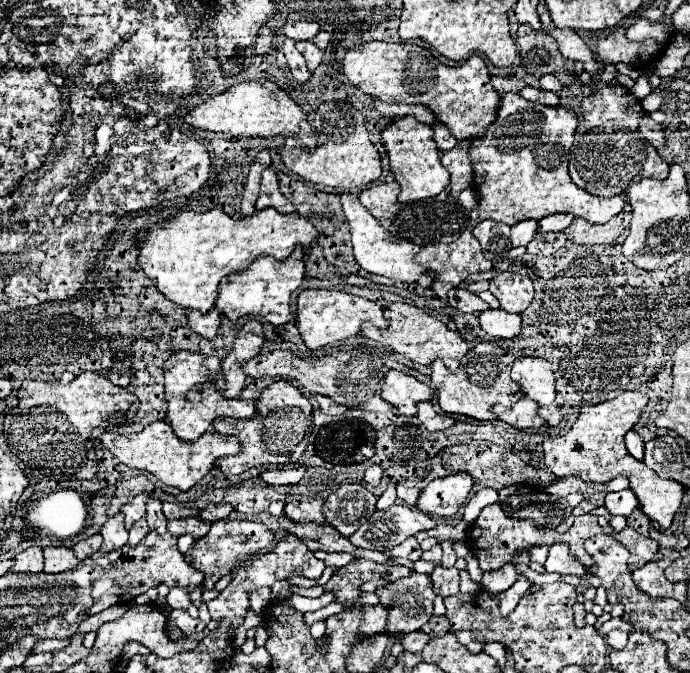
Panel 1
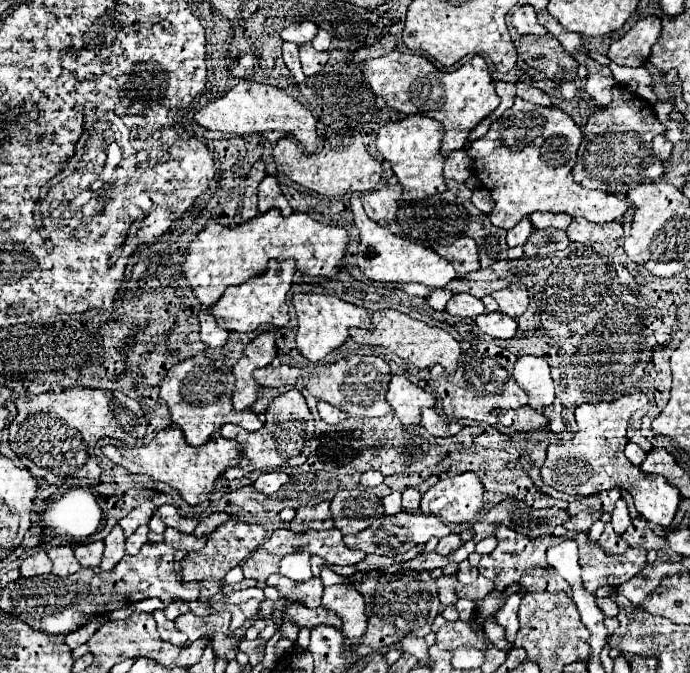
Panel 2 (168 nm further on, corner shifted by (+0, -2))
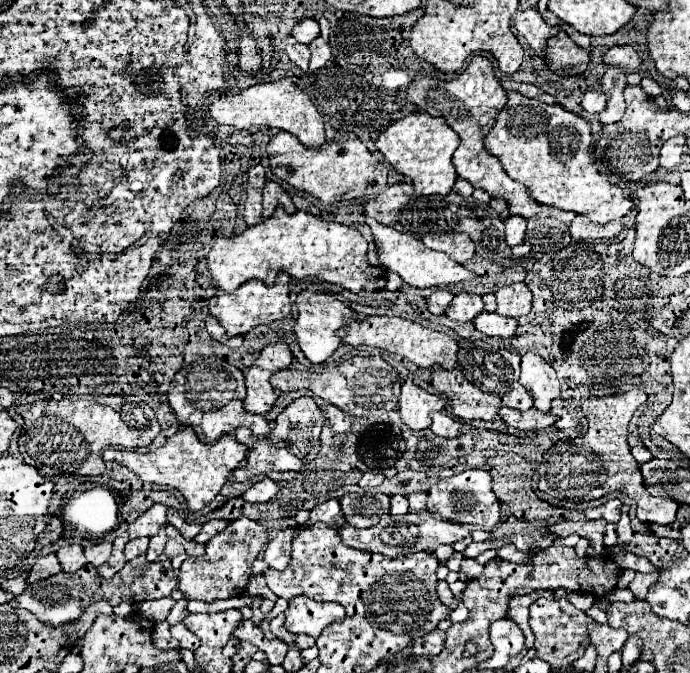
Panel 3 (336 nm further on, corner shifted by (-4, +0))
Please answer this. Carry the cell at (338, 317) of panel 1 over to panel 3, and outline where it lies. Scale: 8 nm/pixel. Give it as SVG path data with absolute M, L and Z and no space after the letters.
M303 290L299 292L297 300L297 310L299 310L299 316L295 320L295 326L293 326L293 332L297 336L297 342L299 342L299 348L303 350L305 358L313 364L319 364L319 362L325 362L335 350L337 346L341 344L339 336L337 336L337 330L341 326L345 326L345 322L349 318L355 318L355 312L351 308L347 308L345 304L341 304L339 300L335 300L331 294L323 294L323 292L313 292L313 290Z

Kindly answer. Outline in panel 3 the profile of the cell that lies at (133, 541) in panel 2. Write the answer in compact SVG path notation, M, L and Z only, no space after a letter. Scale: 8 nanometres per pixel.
M137 538L137 540L129 540L125 546L125 560L133 560L139 554L145 554L149 546L147 538Z

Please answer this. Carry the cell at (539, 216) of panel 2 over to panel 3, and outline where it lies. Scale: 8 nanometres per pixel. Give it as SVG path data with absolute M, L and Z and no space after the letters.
M475 56L469 62L467 70L449 82L435 80L429 76L417 76L407 90L407 100L417 104L419 110L425 110L431 116L451 118L451 128L461 138L461 144L453 156L453 164L457 168L459 178L471 182L473 188L485 190L493 198L507 200L511 206L511 214L515 214L515 216L523 216L523 218L549 218L551 216L565 224L571 224L571 220L575 218L575 212L557 210L557 208L551 208L551 206L531 200L531 194L527 192L527 188L523 188L523 184L511 180L507 176L507 172L503 172L503 166L499 164L499 160L485 150L483 138L489 132L489 128L493 126L499 110L503 110L503 106L507 104L507 92L503 90L501 82L495 78L493 66L485 56Z

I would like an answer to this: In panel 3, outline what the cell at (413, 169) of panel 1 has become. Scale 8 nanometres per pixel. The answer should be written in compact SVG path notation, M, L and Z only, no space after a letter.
M413 112L405 118L391 124L375 142L377 150L385 156L385 160L403 176L411 178L415 194L449 194L457 174L451 162L455 148L459 146L459 136L447 126L443 118L433 118L425 112Z

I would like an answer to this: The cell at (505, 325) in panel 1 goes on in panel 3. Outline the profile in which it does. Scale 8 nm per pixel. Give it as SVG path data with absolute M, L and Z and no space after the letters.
M481 312L475 320L473 320L475 328L485 334L485 336L497 336L497 338L509 338L515 334L517 328L517 320L515 318L505 318L499 314L489 314L489 312Z

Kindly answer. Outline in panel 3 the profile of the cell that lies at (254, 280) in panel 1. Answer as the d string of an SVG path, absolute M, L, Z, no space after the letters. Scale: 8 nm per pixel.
M277 274L277 282L273 286L265 286L261 280L247 280L241 284L233 294L227 292L217 292L209 300L209 312L219 320L219 324L227 330L229 336L239 336L247 334L251 328L259 324L269 324L275 320L283 320L289 316L291 302L289 302L289 276L287 274Z

